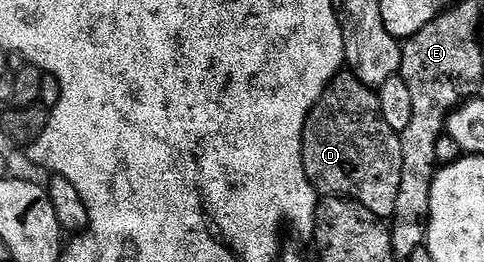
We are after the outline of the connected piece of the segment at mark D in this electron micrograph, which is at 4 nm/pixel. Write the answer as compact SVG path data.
M337 74L312 108L302 137L302 163L308 180L319 195L351 198L353 202L364 204L364 208L368 208L368 212L372 212L377 218L393 218L396 196L400 192L402 139L399 131L388 128L382 118L377 93L371 87L365 86L354 74Z

